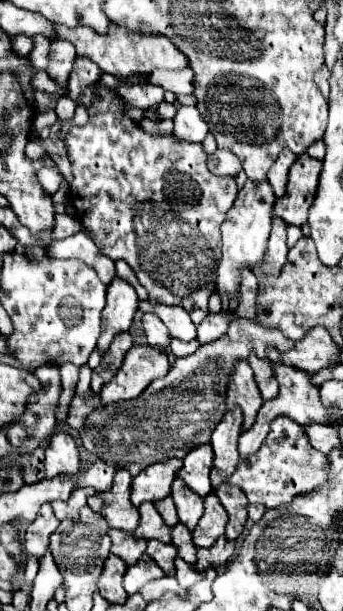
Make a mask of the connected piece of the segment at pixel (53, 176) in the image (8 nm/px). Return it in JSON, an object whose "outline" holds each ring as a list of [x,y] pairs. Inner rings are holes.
{"outline":[[[40,168],[40,170],[36,172],[36,176],[38,176],[40,186],[42,186],[44,192],[48,192],[48,194],[54,194],[54,192],[58,190],[60,182],[62,182],[62,176],[60,176],[60,172],[58,172],[56,168]]]}

